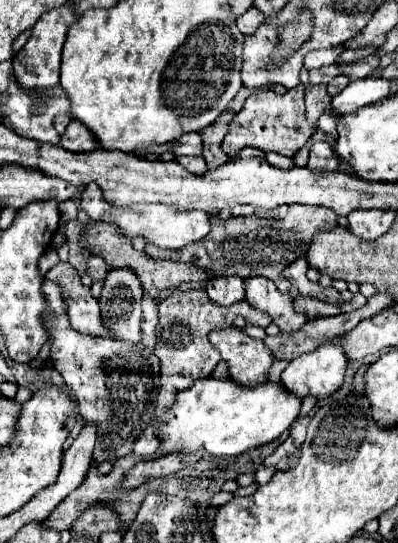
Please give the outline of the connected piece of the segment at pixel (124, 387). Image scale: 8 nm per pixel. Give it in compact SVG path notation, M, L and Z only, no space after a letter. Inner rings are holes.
M52 281L42 283L42 293L48 301L48 311L42 315L42 325L50 335L50 361L64 377L66 387L74 393L80 415L86 423L98 423L100 435L94 447L94 461L116 461L132 453L134 441L156 415L156 397L160 391L160 375L144 355L144 345L124 343L112 337L94 337L74 331L62 303L60 289Z

